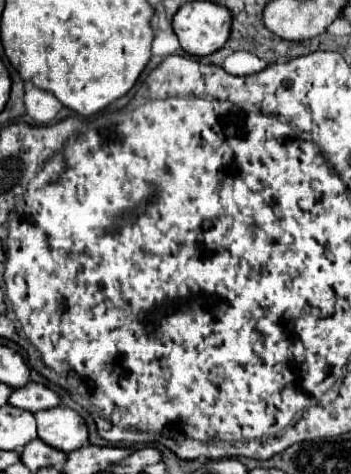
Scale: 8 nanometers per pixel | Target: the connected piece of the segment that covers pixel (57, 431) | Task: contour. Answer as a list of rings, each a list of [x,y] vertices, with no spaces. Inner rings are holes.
[[[66,406],[40,410],[34,418],[38,424],[38,438],[64,454],[70,454],[88,442],[88,430],[82,418]]]

